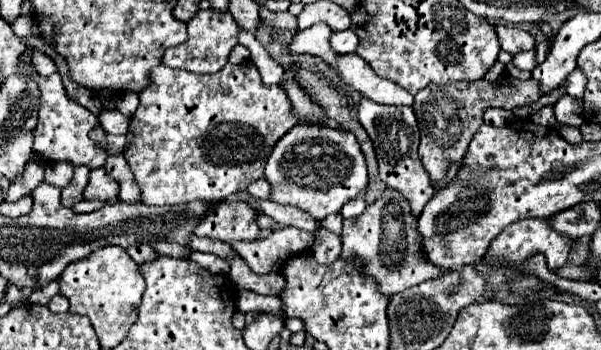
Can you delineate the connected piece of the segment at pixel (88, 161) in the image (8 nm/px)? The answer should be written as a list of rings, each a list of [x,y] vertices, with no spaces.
[[[57,72],[51,78],[35,76],[35,80],[37,80],[39,90],[41,90],[41,104],[39,104],[39,122],[37,122],[37,128],[35,128],[33,150],[45,154],[49,158],[49,162],[67,160],[73,166],[85,164],[89,168],[101,168],[105,164],[107,152],[99,150],[89,138],[89,130],[93,130],[99,124],[97,116],[93,116],[87,108],[71,102],[65,96],[61,76]]]

